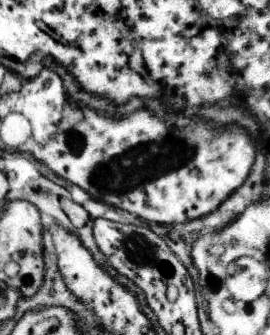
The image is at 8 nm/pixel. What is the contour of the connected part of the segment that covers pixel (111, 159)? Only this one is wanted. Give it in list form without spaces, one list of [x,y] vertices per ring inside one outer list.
[[[42,70],[36,78],[24,80],[22,90],[18,92],[16,110],[30,120],[32,136],[20,146],[20,152],[32,154],[36,160],[44,162],[56,176],[80,186],[96,200],[136,214],[146,222],[176,226],[214,212],[236,188],[244,184],[254,162],[254,144],[246,130],[242,130],[240,126],[226,128],[224,132],[214,132],[210,122],[190,122],[184,130],[174,130],[146,108],[122,120],[110,118],[110,122],[78,122],[70,130],[58,132],[64,102],[66,94],[58,74]]]

